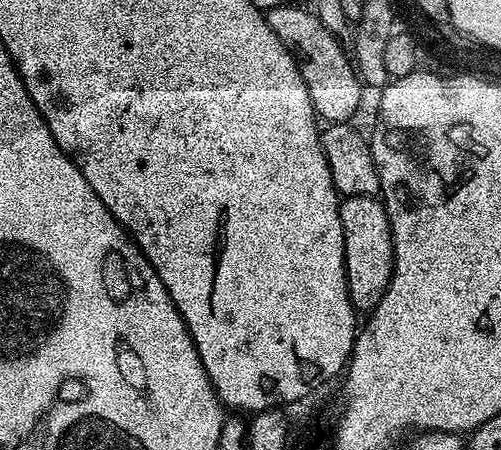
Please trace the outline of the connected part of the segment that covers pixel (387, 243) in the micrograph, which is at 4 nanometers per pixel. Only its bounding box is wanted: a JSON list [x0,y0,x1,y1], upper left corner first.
[339,195,395,313]

